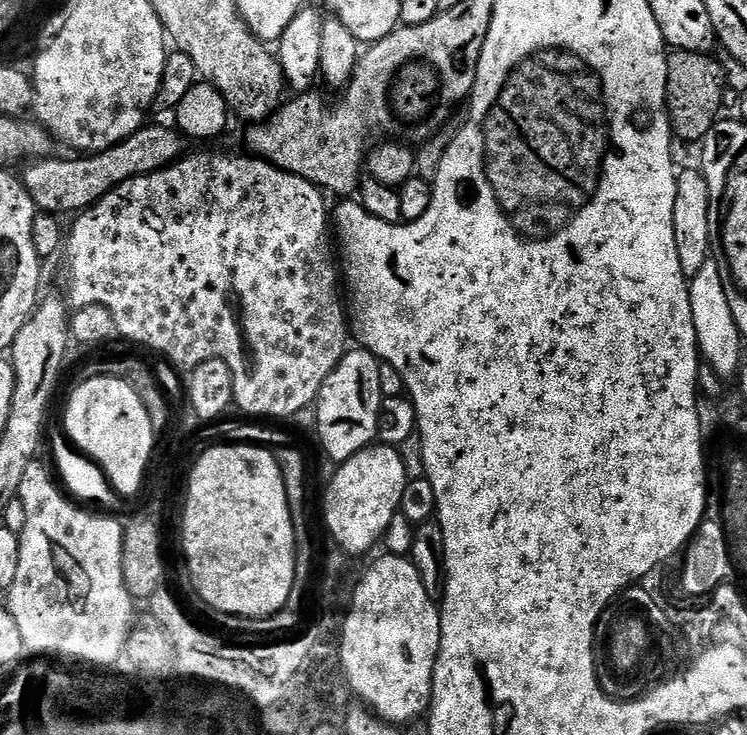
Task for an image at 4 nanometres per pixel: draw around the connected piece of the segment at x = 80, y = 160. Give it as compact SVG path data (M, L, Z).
M142 127L133 136L126 137L106 150L77 155L77 160L45 158L25 163L24 176L22 175L24 189L41 212L79 214L91 204L98 203L107 192L114 190L117 184L135 176L156 172L181 159L181 133L169 128Z

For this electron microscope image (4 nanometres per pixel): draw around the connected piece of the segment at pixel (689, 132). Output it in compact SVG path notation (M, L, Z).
M673 51L668 58L668 118L672 121L672 131L675 139L695 140L700 142L711 130L713 124L721 115L720 107L724 104L724 72L711 55L703 52Z

